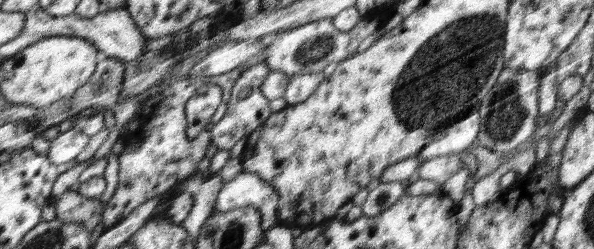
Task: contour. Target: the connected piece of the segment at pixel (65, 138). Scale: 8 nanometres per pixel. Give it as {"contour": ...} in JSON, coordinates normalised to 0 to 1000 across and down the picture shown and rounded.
{"contour":[[[120,514],[88,566],[81,631],[88,635],[91,663],[108,663],[130,643],[152,574],[152,542],[128,514]]]}

